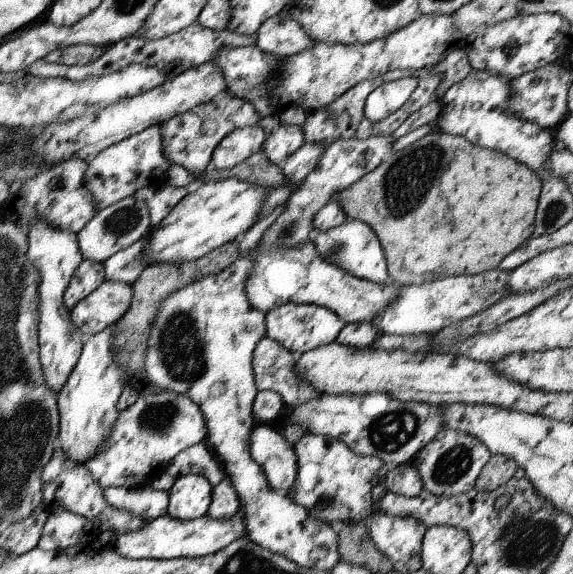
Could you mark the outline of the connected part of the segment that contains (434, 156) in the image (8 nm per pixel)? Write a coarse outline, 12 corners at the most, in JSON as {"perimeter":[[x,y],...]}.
{"perimeter":[[435,129],[339,192],[404,287],[497,268],[543,182]]}

